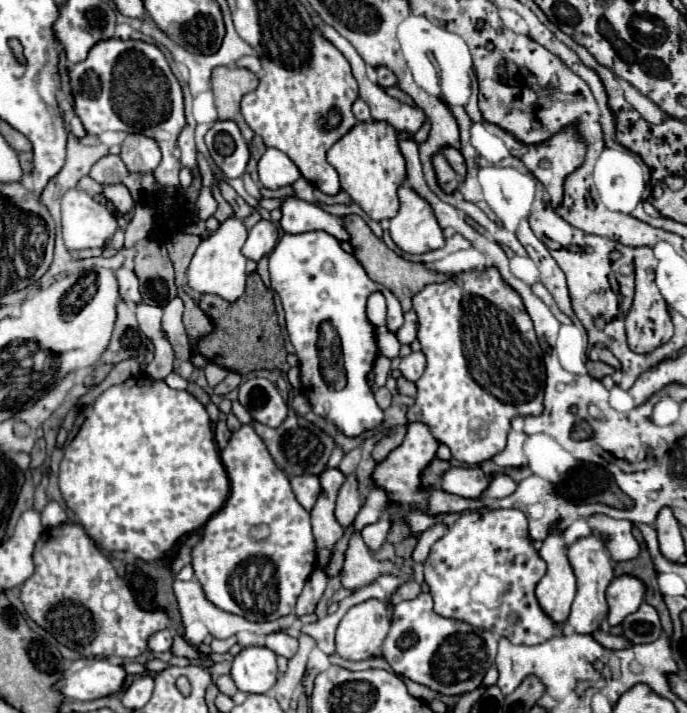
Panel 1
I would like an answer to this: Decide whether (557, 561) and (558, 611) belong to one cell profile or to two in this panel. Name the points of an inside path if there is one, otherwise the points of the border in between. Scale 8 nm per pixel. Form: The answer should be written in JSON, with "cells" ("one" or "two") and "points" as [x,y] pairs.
{"cells":"one","points":[[567,586]]}

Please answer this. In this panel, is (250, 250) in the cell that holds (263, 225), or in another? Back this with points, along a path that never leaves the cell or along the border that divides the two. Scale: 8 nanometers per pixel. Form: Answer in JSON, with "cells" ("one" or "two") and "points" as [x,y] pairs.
{"cells":"one","points":[[261,241]]}

